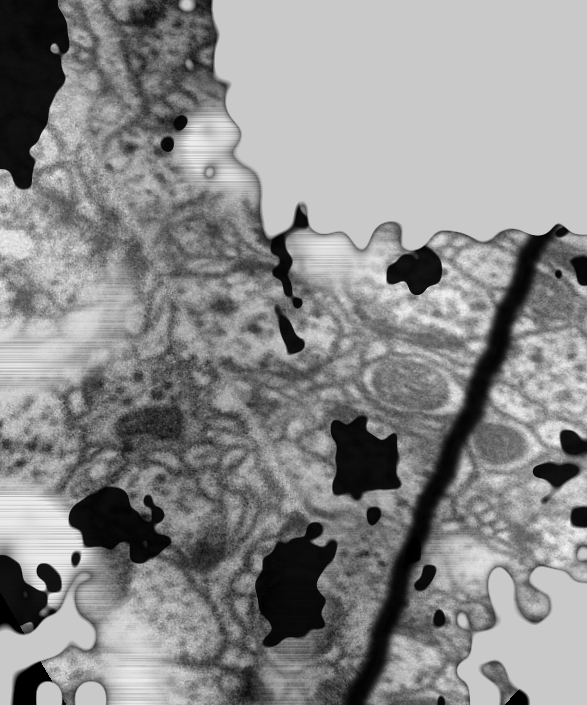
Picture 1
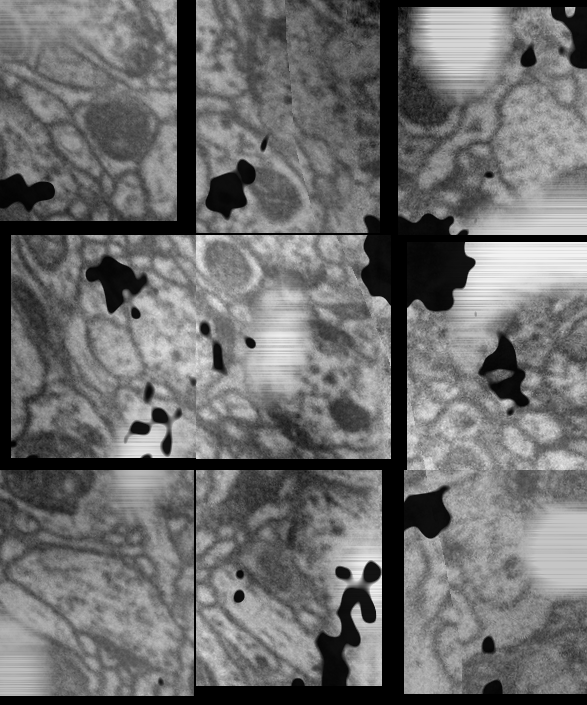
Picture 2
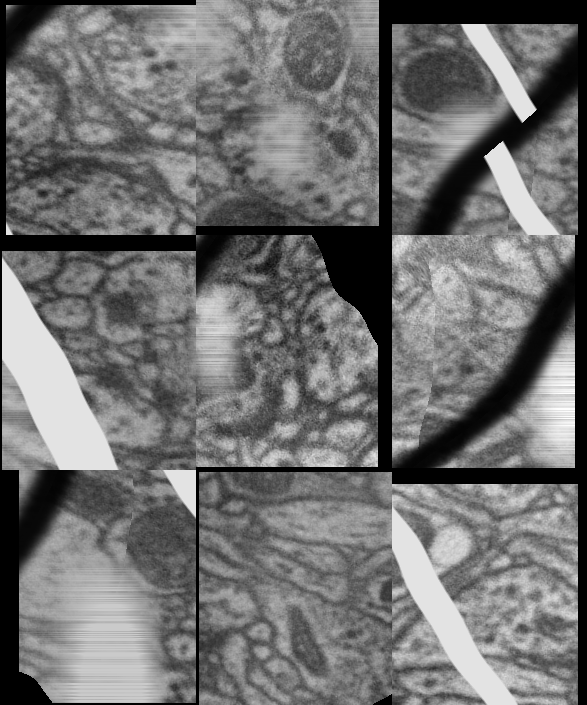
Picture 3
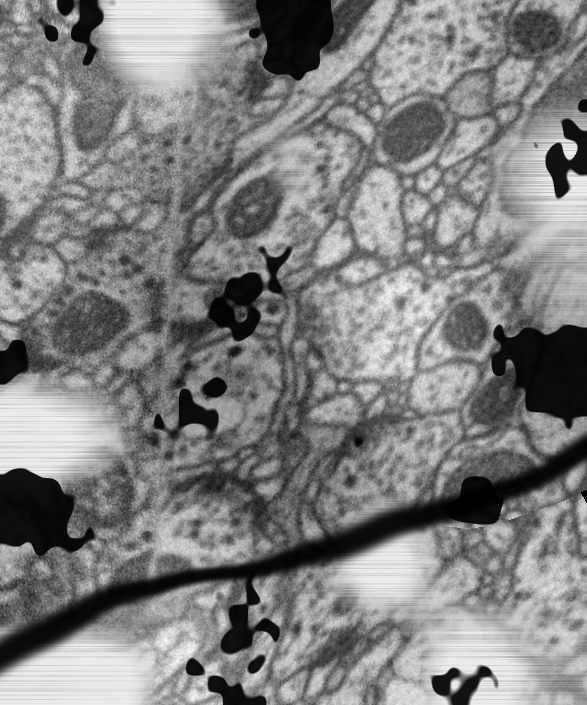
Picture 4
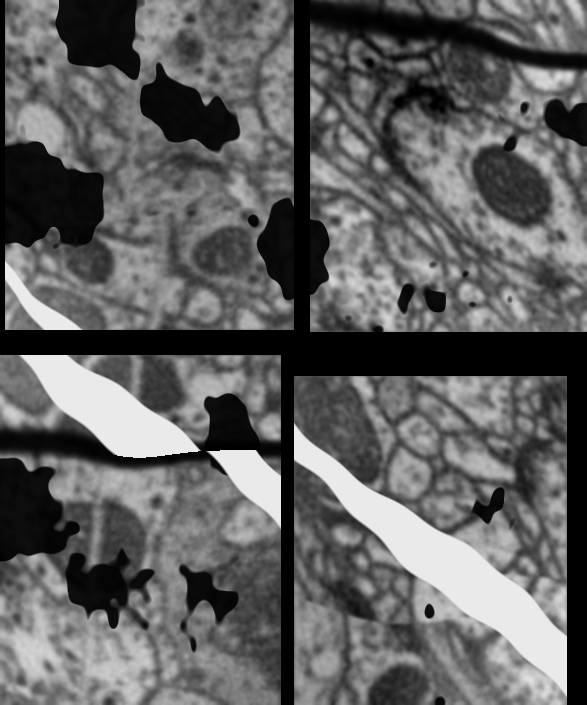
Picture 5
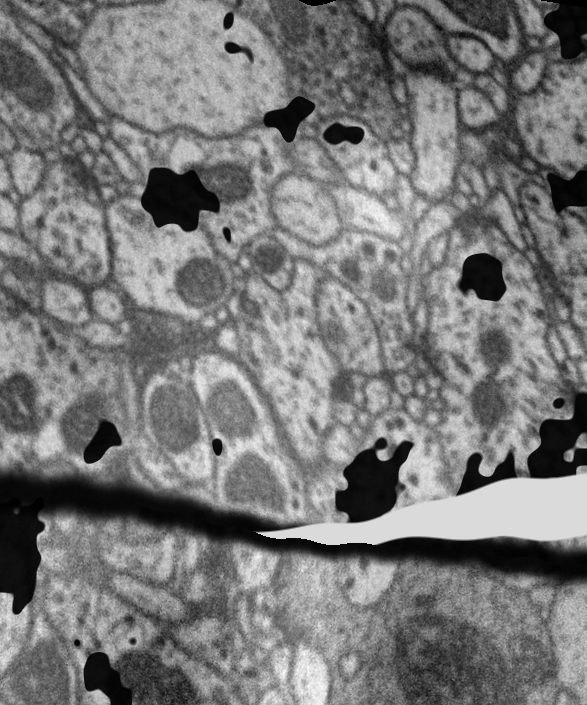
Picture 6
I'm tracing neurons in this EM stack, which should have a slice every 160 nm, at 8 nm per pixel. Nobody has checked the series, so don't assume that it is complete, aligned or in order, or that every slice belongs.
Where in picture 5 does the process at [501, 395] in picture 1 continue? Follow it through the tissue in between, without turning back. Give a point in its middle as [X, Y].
[415, 431]

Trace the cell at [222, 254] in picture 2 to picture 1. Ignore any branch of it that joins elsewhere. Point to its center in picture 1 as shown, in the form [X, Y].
[413, 385]

